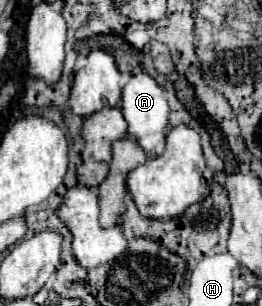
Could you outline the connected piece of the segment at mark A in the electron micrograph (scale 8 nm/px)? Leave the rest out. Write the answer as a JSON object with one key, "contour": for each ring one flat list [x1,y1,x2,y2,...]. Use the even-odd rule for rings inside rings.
{"contour":[[147,73,131,75,127,85,123,87,121,97,121,109,123,117,129,125,129,135,137,139,137,143,149,153,149,157,157,157,165,149,165,137,167,137,167,125,169,125,169,103,165,97,165,91,157,85,157,81]]}

